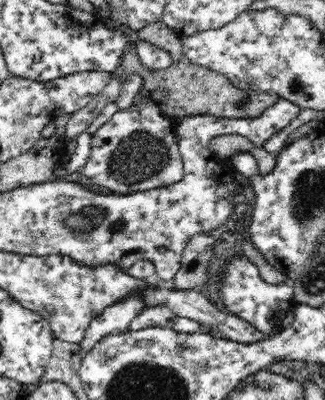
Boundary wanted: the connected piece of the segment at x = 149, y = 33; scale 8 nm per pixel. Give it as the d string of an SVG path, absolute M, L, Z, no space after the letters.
M154 23L137 31L138 37L152 45L170 52L172 65L156 71L144 67L135 47L130 47L123 53L119 71L127 75L137 74L143 78L142 93L147 93L157 103L159 108L175 119L186 115L213 115L226 119L254 119L260 117L275 101L280 99L274 93L251 93L235 87L222 73L212 71L201 65L194 65L183 55L182 40L174 30L166 24Z

